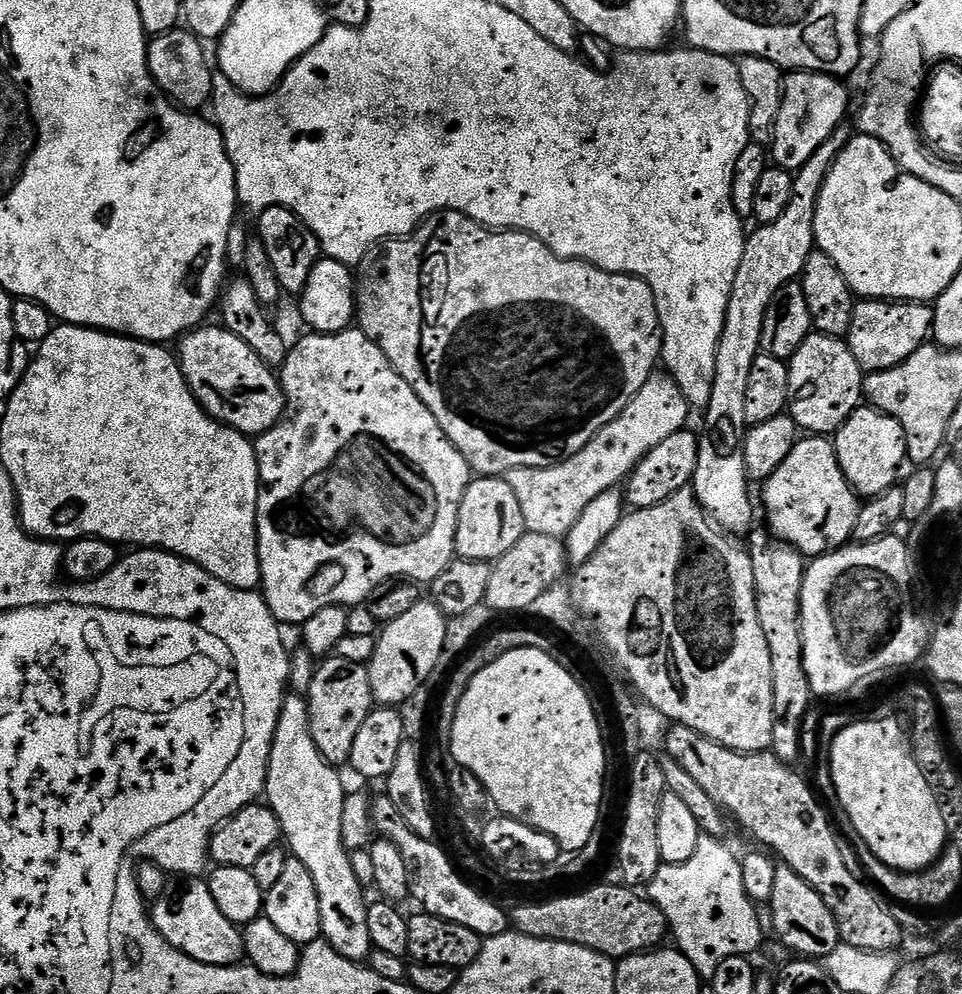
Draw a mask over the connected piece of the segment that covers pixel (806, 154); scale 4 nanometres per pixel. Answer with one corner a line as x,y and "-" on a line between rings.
792,70
785,75
782,110
778,110
770,145
770,160
775,167
785,168
787,172
794,174
802,166
806,166
814,150
818,150
818,146
822,146
822,142
829,140
845,123
844,115
848,112
848,88
844,84
847,83
843,79
828,76
824,72

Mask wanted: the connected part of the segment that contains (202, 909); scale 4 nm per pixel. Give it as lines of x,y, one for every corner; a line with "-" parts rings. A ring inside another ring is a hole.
180,878
177,880
180,881
177,884
175,881
170,891
163,892
151,905
152,925
162,934
162,938
166,938
166,942
170,942
170,946
182,949
185,954
198,962
223,968
239,965
245,959
243,931
237,925
232,924
230,918
222,914
222,910
218,910
218,906
214,903
214,894
210,894
208,885
203,879

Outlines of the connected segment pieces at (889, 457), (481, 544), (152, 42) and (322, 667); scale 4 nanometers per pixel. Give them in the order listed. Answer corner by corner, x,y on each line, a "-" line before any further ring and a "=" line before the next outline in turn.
861,406
852,411
845,424
836,429
834,433
836,457
846,474
846,478
861,497
871,498
880,496
886,490
897,487
901,479
900,467
908,460
908,447
906,446
906,430
902,430
902,422
890,418
890,414
879,412
871,406
=
476,476
466,486
458,506
456,523
456,556
462,560
494,562
514,547
514,542
525,534
522,510
518,507
518,494
498,476
=
177,26
148,40
148,69
156,85
173,104
185,110
200,110
212,99
213,65
208,65
205,45
187,27
=
335,654
329,655
317,667
314,682
310,682
306,699
314,746
318,746
322,758
326,758
328,764
347,765
350,749
354,747
354,737
374,707
367,664
346,662
346,658

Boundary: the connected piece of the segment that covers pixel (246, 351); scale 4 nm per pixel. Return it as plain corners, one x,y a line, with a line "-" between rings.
223,326
208,327
193,328
178,344
180,369
194,398
213,420
228,425
236,432
243,432
249,438
269,432
280,421
280,415
284,413
284,389
280,387
277,373
268,368
266,362
262,362
262,358
258,358
258,354
254,354
254,350
250,350
250,346
246,346
246,342
242,342
242,338
234,338
234,334
227,332

